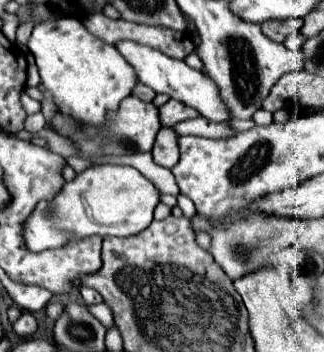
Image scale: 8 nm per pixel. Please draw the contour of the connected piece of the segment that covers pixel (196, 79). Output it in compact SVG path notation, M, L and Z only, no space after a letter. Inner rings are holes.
M135 42L117 44L117 50L133 66L139 84L145 84L145 86L153 88L157 94L167 94L169 98L179 100L179 102L195 108L203 118L207 118L211 122L227 122L231 118L231 112L229 112L227 104L223 102L217 84L211 78L207 78L203 72L193 70L185 62L169 58L169 56L161 54L159 50L153 50L153 48L135 44Z

